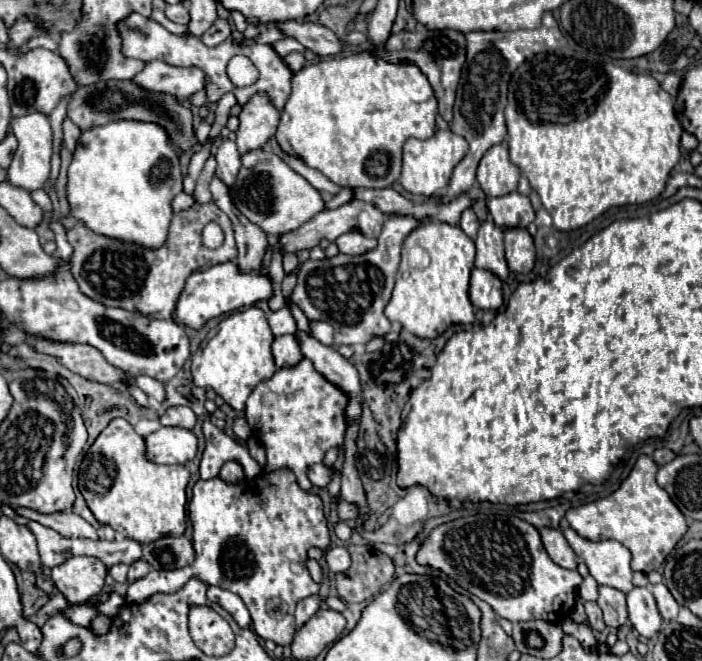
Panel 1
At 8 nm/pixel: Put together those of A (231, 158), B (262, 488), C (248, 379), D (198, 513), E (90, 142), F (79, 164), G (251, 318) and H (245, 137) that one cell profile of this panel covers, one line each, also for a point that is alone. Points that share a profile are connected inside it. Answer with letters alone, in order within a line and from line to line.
A
B D
C G
E F
H

